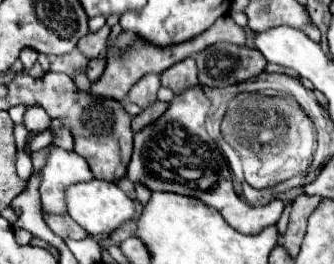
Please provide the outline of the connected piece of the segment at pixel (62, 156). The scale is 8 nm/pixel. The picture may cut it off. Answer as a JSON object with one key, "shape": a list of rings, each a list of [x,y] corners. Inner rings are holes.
{"shape":[[[51,147],[41,171],[41,203],[47,213],[65,213],[65,189],[73,183],[89,181],[93,175],[85,165],[85,159],[75,151]]]}

